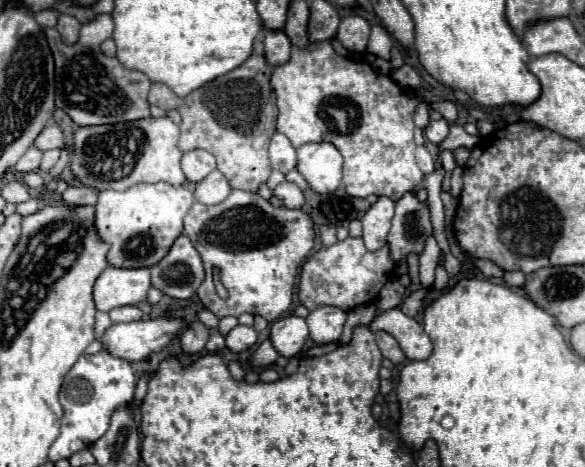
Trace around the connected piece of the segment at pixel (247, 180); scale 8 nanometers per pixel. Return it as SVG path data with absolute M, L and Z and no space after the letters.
M254 40L252 56L234 68L232 72L204 84L202 88L194 90L192 94L180 98L176 96L166 84L154 82L148 94L148 102L162 108L162 110L178 110L182 116L180 126L180 150L208 150L218 160L218 170L228 178L232 188L242 188L248 192L256 192L262 182L270 176L270 160L268 160L268 146L264 142L266 134L266 106L274 102L274 90L270 86L272 66L268 64L264 55L262 40Z

